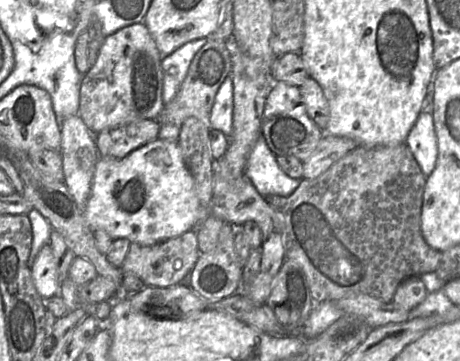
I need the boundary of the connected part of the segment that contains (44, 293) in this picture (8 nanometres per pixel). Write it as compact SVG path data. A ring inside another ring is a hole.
M50 244L43 246L30 268L33 283L43 299L60 295L59 274Z

